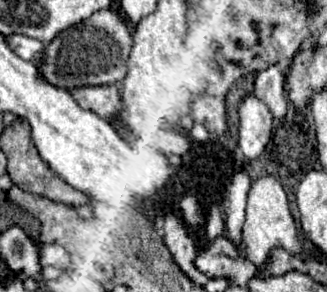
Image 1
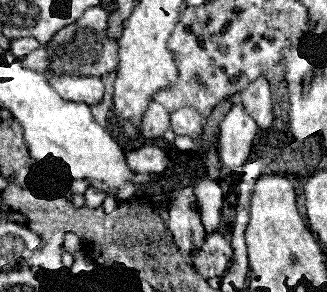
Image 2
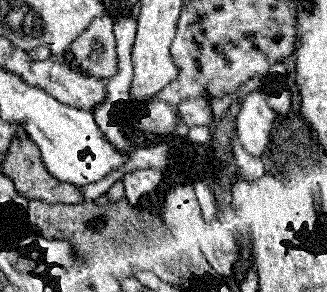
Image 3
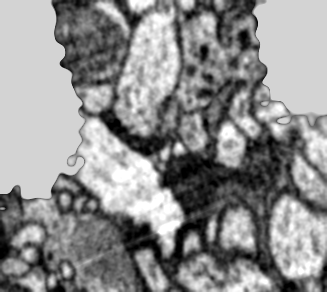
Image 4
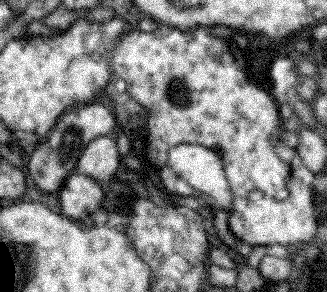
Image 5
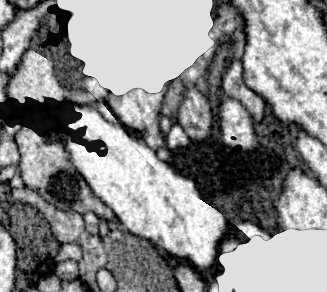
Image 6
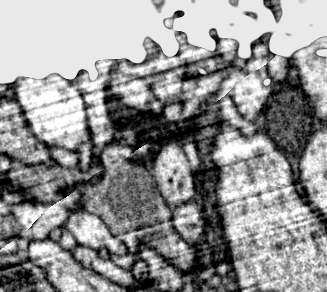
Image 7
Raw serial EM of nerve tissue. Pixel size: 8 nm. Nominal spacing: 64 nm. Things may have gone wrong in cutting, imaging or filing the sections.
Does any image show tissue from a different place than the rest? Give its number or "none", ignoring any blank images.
5

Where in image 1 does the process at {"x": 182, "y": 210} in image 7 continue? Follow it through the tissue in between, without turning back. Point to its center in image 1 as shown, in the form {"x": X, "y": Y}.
{"x": 219, "y": 259}

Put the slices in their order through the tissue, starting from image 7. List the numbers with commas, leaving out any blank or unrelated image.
7, 3, 2, 1, 4, 6

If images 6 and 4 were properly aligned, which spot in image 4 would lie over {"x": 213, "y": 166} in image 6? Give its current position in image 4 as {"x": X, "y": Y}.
{"x": 210, "y": 183}

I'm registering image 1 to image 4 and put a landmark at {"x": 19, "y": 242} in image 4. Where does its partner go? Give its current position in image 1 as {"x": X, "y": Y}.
{"x": 42, "y": 260}

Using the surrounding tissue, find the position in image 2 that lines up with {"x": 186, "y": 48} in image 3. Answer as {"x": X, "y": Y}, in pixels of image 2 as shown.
{"x": 179, "y": 52}

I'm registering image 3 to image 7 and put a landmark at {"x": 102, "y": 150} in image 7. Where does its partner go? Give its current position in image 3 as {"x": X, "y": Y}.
{"x": 121, "y": 174}

